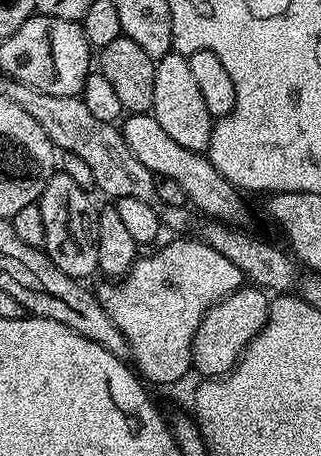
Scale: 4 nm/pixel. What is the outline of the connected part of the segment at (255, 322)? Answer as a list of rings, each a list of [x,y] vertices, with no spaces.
[[[242,286],[236,292],[230,292],[227,296],[224,297],[223,300],[217,301],[216,304],[213,304],[211,308],[209,308],[207,314],[202,318],[200,325],[198,326],[198,330],[194,334],[194,338],[192,339],[192,366],[193,369],[198,373],[201,372],[201,377],[204,378],[219,378],[226,375],[228,372],[232,371],[235,368],[237,362],[240,360],[240,355],[246,350],[246,346],[250,343],[253,338],[260,333],[260,331],[264,328],[264,323],[268,321],[268,305],[270,303],[270,296],[265,289],[257,288],[255,286]]]

